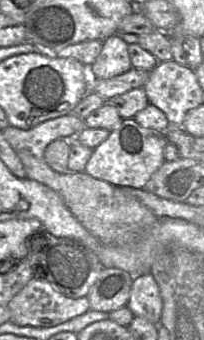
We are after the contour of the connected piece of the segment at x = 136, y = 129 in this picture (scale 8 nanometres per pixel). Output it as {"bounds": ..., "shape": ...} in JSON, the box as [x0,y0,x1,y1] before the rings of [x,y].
{"bounds":[85,119,168,189],"shape":[[[122,119],[119,125],[110,131],[108,138],[93,149],[92,155],[86,164],[85,172],[93,178],[105,181],[118,187],[144,189],[152,175],[165,162],[164,148],[168,143],[165,132],[159,132],[140,126],[134,119]]]}

